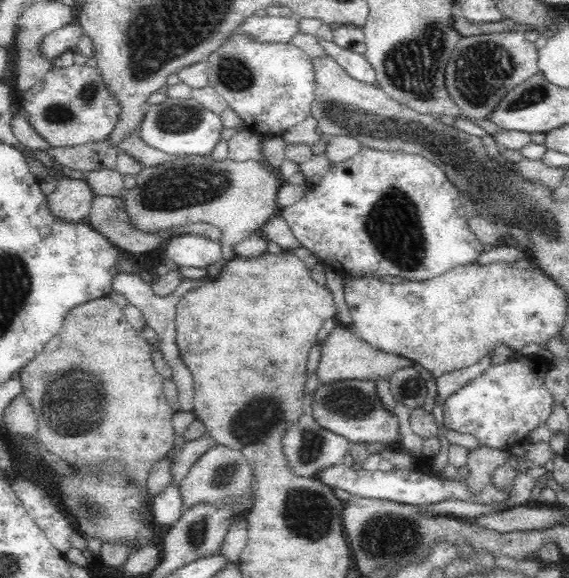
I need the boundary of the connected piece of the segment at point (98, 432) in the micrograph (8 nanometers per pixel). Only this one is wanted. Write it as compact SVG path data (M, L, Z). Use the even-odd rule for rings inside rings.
M108 295L71 307L55 334L24 369L24 394L38 419L35 438L71 466L79 465L81 459L120 455L127 459L138 483L146 485L155 461L166 455L178 440L172 422L176 409L163 391L162 375L149 360L144 336L129 324L121 308Z

